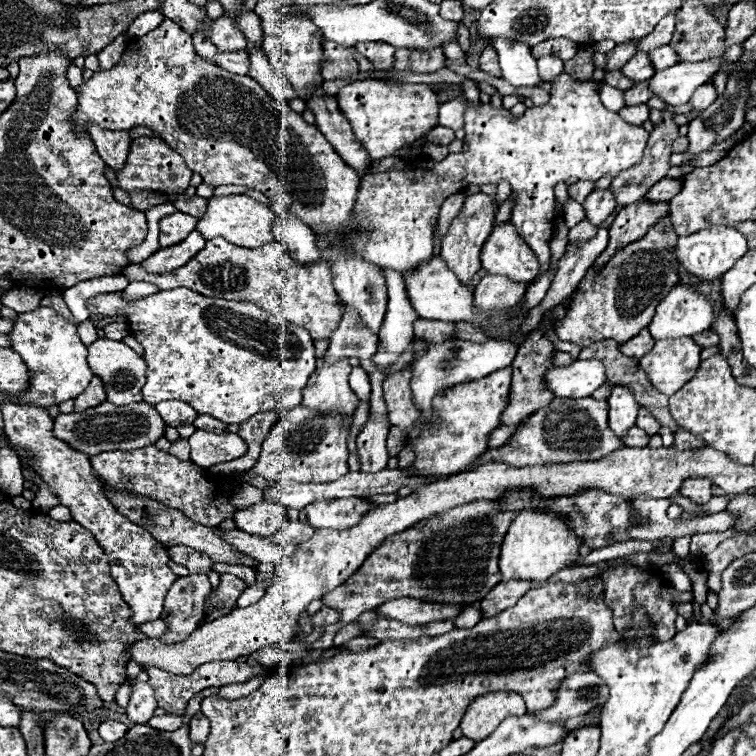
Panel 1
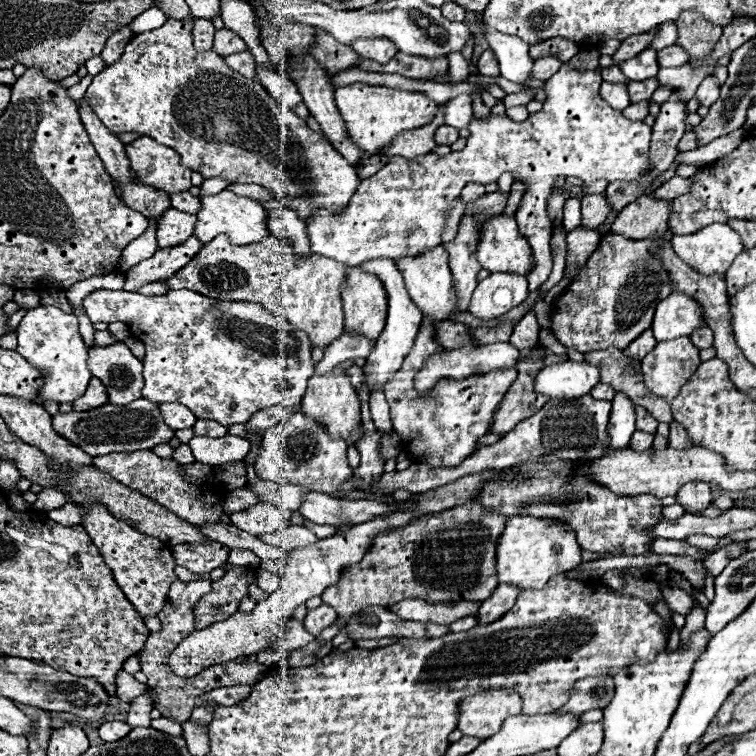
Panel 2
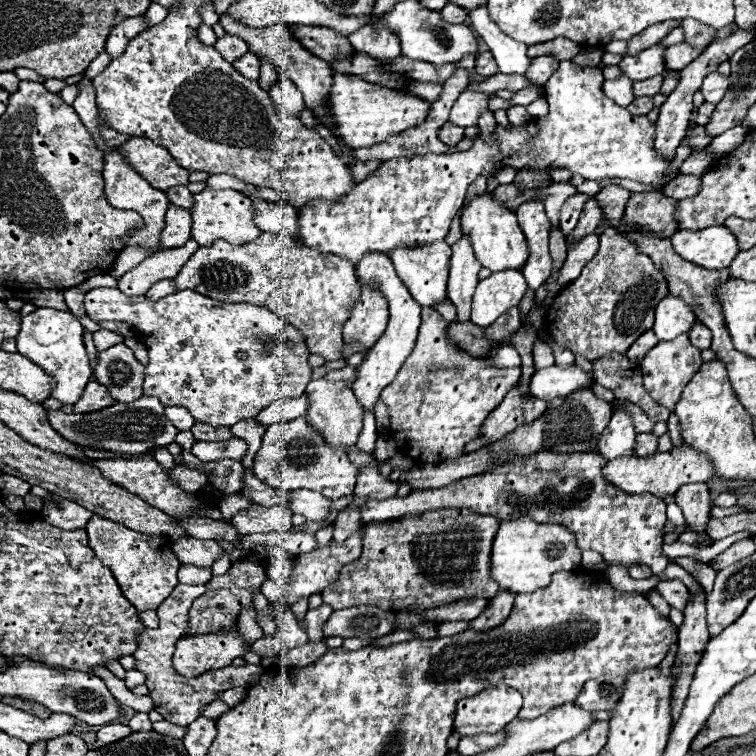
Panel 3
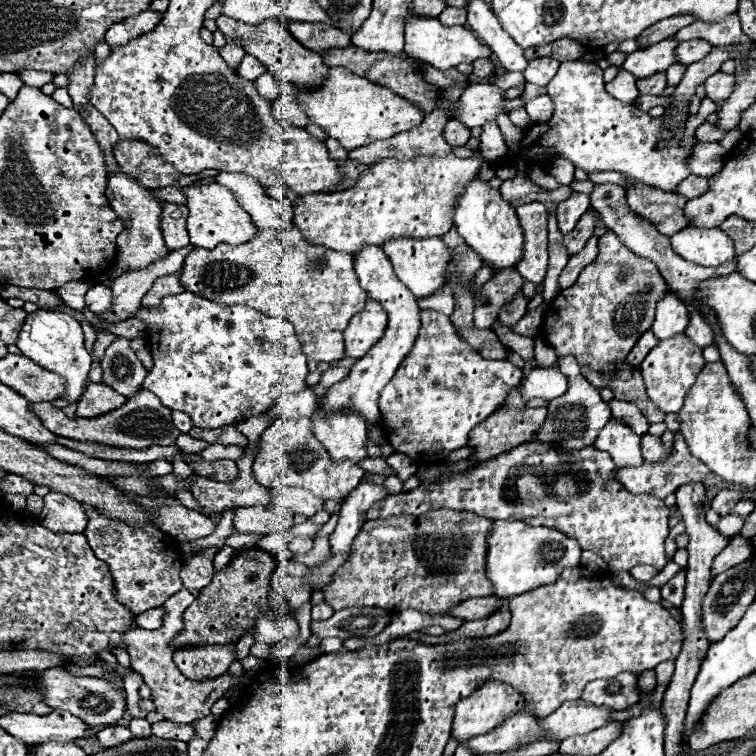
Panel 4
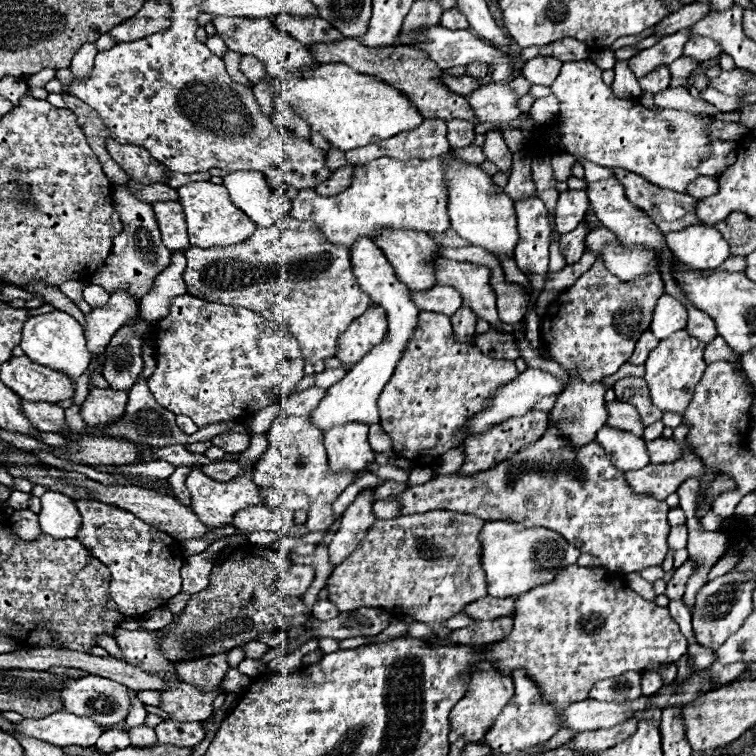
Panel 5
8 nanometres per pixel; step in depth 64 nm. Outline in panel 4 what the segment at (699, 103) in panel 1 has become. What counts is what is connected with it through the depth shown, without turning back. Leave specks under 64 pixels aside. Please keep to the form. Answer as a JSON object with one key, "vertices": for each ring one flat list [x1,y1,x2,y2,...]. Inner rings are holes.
{"vertices":[[712,74,706,82,706,96,712,100,724,100,728,98,728,94,732,94,732,86,736,86,736,76,734,74]]}

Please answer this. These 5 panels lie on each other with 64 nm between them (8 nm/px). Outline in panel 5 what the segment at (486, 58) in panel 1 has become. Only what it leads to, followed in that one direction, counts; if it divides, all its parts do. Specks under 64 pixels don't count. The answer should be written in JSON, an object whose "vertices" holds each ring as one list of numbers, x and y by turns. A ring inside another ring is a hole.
{"vertices":[[474,62,472,66,466,66,466,76,472,76,472,78,484,78,486,74,490,72,490,66,488,64,480,64,480,62]]}

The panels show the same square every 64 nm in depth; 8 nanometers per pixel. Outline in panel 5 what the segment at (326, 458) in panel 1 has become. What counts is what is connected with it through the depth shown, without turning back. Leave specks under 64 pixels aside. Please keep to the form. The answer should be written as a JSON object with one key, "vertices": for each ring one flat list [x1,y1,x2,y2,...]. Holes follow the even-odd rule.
{"vertices":[[280,416,270,428,270,444,262,454,260,462,254,466,254,482,262,488,290,488,300,490,310,498,310,510,306,528,308,532,322,532,330,528,335,520,332,509,336,498,346,490,352,482,352,474,342,472,334,474,328,468,328,456,324,448,324,436,318,428,314,428,304,416]]}

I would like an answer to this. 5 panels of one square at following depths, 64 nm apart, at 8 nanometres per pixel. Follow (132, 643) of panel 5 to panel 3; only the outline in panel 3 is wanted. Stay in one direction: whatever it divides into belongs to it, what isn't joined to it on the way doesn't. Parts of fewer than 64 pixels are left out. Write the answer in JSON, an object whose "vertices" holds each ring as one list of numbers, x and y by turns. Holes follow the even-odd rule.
{"vertices":[[178,584,174,588,174,592,158,608,160,610,160,628,158,630,142,630,142,634,138,638,140,646,136,648,136,654,132,654,134,662,136,662,136,670,140,670,146,676,146,686,150,688,150,698,156,704,156,712,160,712,164,718,168,718,168,722,176,722,182,726,188,726,190,722,200,718,204,706,218,700,218,696,222,692,238,688,238,686,250,688,252,682,256,684,262,674,262,666,254,666,254,664,244,664,240,668,226,666,222,670,214,670,214,672,202,674,198,678,184,678,184,676,176,674,176,670,172,666,174,646,188,628,188,610,190,610,192,602,196,598,200,598,204,592,206,592,206,586]]}

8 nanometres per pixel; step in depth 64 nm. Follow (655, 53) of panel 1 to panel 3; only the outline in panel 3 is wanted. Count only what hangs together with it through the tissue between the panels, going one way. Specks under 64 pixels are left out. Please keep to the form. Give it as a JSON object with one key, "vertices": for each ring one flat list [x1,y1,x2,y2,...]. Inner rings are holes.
{"vertices":[[682,42,680,46,668,46,664,56,666,56,668,70,682,70,692,60,696,60,700,54,702,54,702,50,696,50,694,46,688,46,686,42]]}

